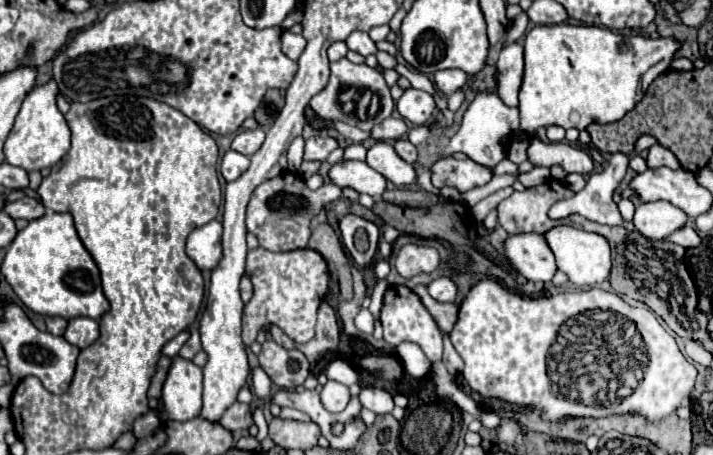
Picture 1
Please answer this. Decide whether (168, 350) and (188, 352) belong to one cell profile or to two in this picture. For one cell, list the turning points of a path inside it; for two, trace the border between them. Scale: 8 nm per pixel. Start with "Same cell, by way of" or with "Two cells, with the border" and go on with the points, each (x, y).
Two cells, with the border (179, 355), (179, 352), (181, 351), (183, 344), (189, 339), (188, 330)

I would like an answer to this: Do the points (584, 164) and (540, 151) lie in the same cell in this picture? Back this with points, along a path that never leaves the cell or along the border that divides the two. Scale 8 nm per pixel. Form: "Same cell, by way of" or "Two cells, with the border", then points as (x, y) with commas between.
Same cell, by way of (585, 161)

